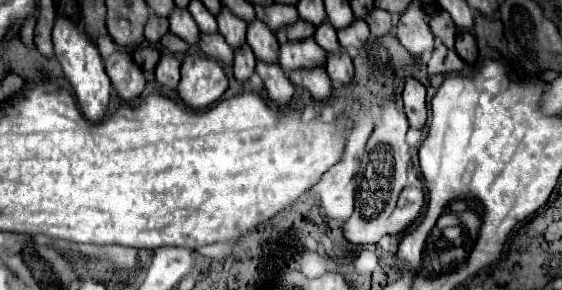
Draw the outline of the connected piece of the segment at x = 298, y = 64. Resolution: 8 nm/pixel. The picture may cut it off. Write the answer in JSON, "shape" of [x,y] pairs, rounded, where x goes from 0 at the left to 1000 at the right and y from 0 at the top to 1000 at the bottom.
{"shape":[[[541,134],[527,148],[509,148],[498,162],[498,231],[512,259],[520,238],[548,238],[555,224],[577,224],[584,183],[562,155],[562,141]]]}

